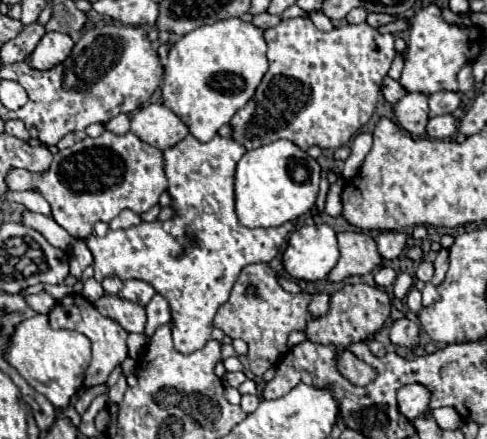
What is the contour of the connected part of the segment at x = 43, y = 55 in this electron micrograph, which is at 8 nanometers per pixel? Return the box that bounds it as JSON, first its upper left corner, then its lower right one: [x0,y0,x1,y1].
[31,33,73,69]

